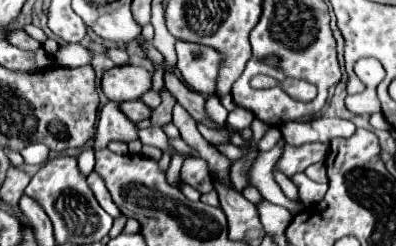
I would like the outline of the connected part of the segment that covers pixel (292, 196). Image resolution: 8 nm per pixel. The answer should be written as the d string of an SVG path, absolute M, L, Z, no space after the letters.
M273 170L273 176L275 176L277 184L281 186L281 190L285 192L285 196L287 196L289 200L293 200L293 202L299 202L299 194L297 194L297 190L295 190L295 184L293 184L289 178L283 178L283 174L279 174L277 170Z

